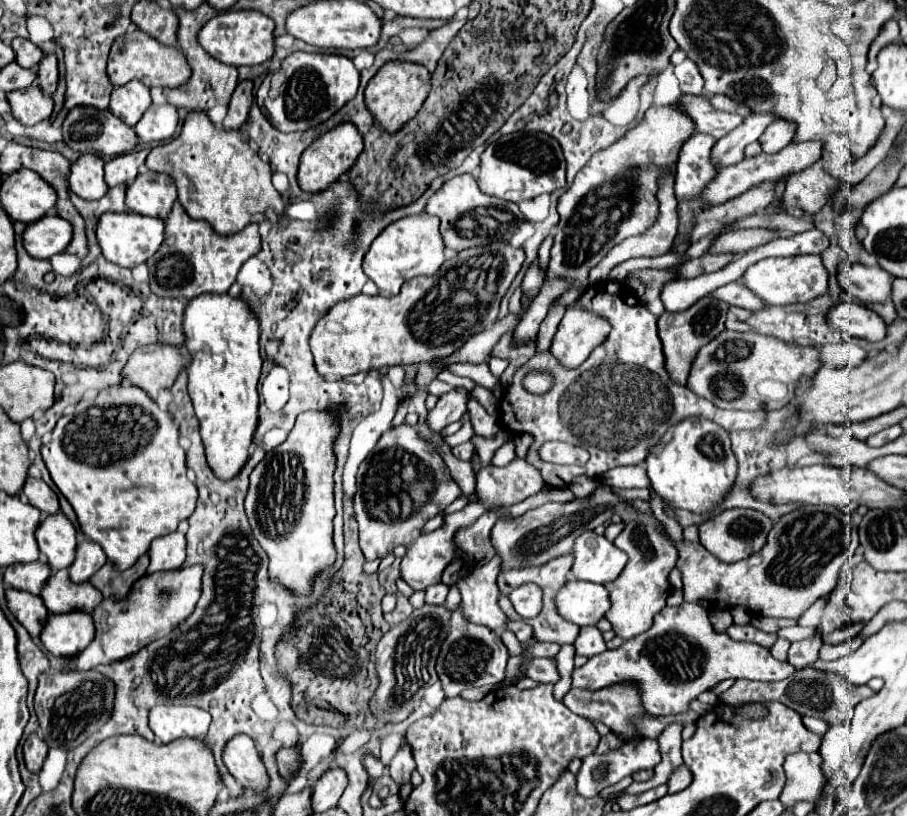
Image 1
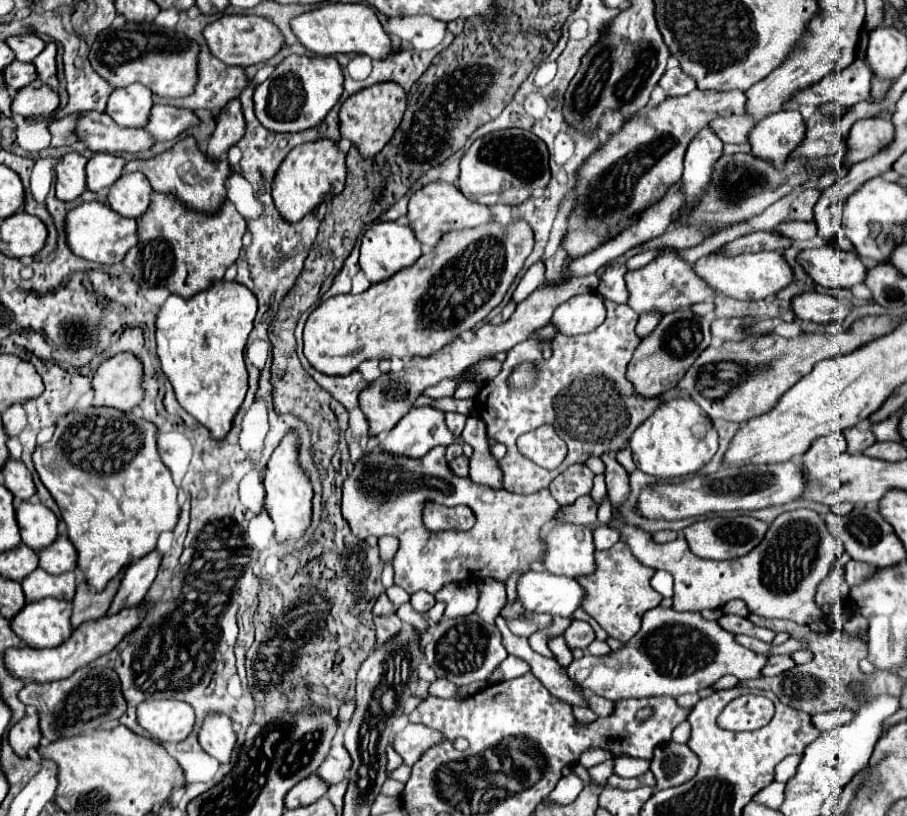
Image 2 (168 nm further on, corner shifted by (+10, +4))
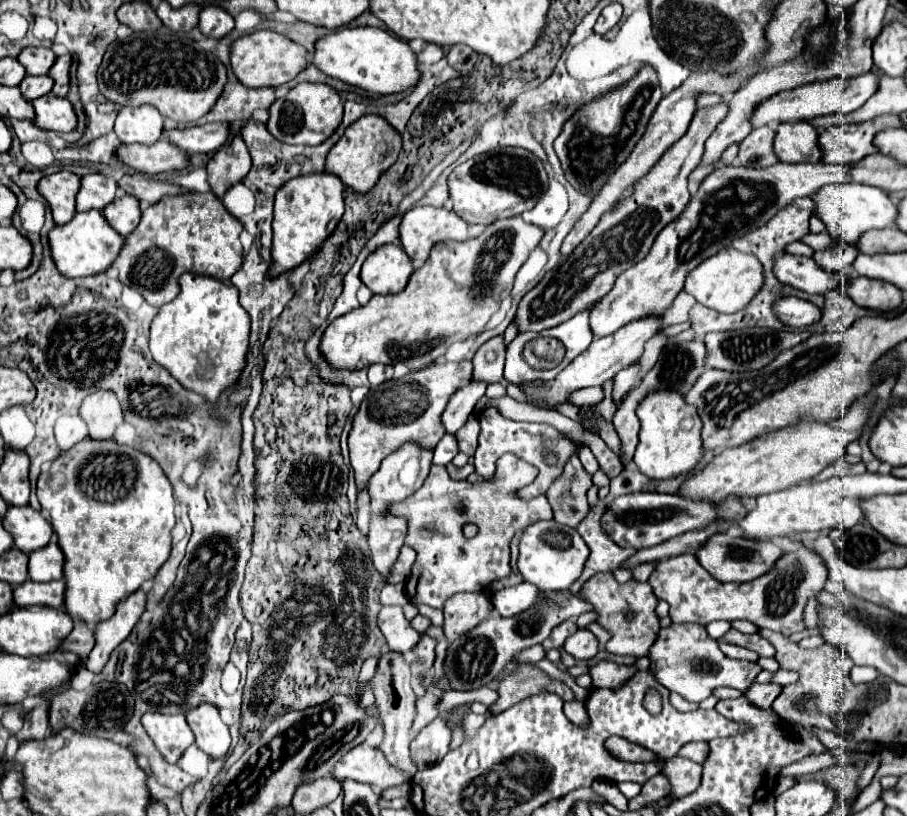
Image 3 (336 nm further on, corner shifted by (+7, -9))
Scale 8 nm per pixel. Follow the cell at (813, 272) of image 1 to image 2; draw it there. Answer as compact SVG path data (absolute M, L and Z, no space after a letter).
M714 251L710 255L700 257L694 263L696 275L712 287L716 293L724 293L732 299L754 301L776 295L782 287L786 287L792 279L792 269L782 259L780 251L758 251L758 253L742 253L742 255L724 255L722 251Z

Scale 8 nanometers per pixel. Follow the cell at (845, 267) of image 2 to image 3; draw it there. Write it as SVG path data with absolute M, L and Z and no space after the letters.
M783 254L775 258L775 276L797 290L807 294L825 294L829 288L839 288L849 282L849 278L839 272L825 272L817 268L817 262L809 256Z

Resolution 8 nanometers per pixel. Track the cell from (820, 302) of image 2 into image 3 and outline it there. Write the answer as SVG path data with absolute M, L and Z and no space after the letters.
M795 296L779 298L773 304L773 310L783 324L793 326L793 328L805 328L821 320L821 310L815 304L795 298Z

